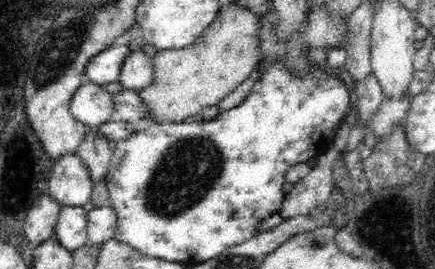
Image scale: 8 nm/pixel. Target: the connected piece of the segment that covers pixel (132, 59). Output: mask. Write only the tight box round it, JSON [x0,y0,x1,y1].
[119,51,153,93]

